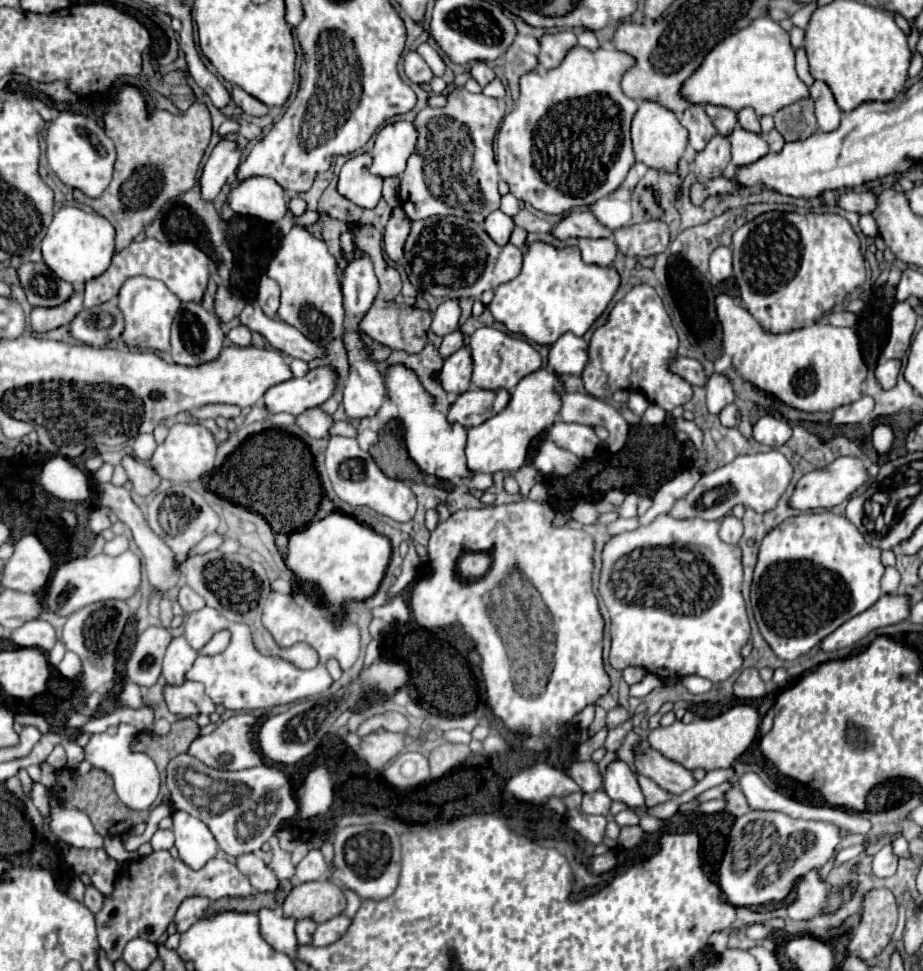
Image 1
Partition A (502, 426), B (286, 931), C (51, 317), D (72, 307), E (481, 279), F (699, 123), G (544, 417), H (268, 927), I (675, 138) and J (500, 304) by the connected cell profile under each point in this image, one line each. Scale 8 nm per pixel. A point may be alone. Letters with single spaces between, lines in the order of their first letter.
A G
B H
C D
E
F
I
J

